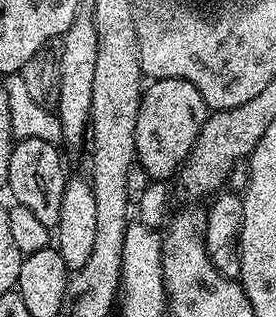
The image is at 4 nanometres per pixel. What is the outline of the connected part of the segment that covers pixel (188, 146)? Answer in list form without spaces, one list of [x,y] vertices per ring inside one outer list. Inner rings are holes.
[[[179,78],[154,80],[142,91],[139,118],[135,122],[136,163],[146,171],[150,181],[168,181],[169,176],[178,175],[195,146],[195,138],[199,138],[199,130],[203,130],[206,117],[203,98],[191,82]]]

